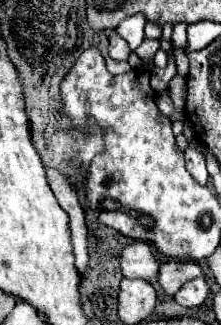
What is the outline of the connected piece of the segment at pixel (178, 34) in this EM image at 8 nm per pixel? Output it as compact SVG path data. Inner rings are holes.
M177 23L177 25L173 27L173 35L171 35L171 45L173 45L175 49L187 48L187 23Z

